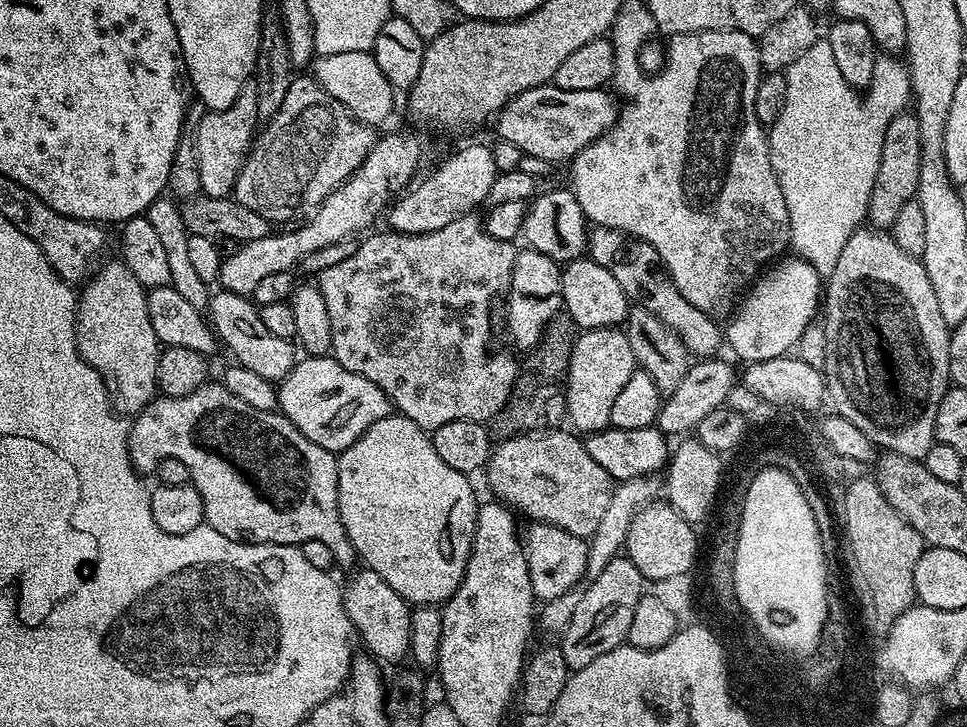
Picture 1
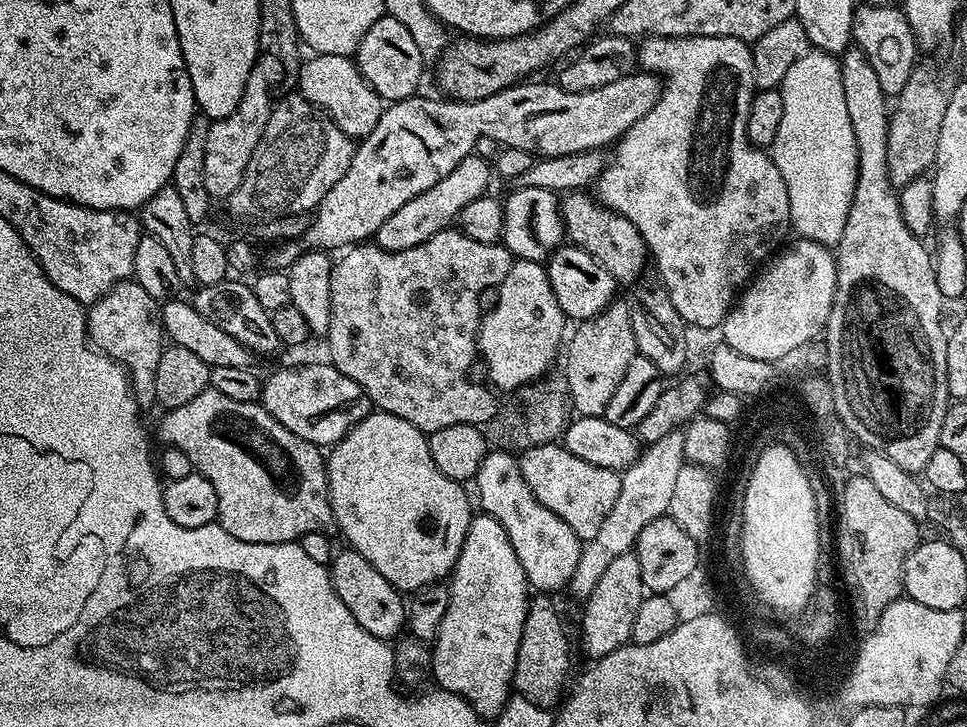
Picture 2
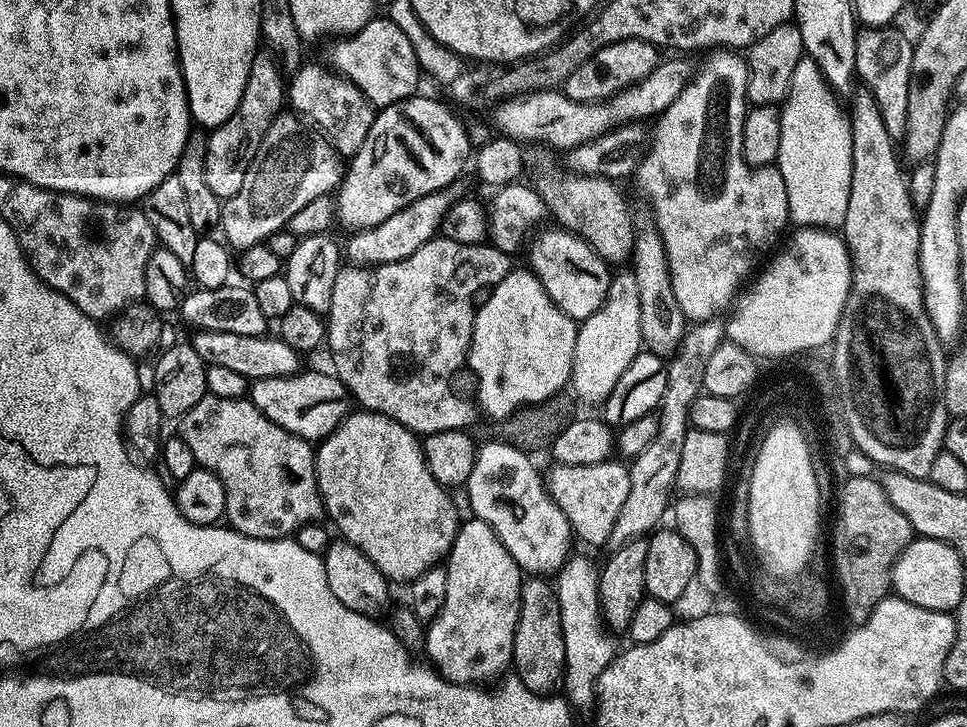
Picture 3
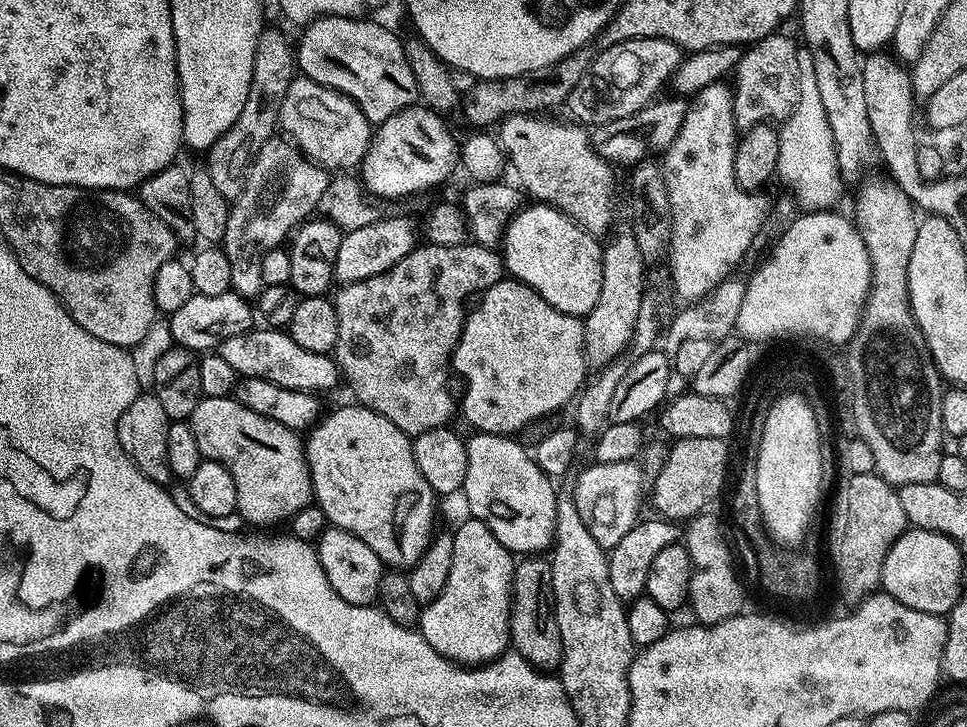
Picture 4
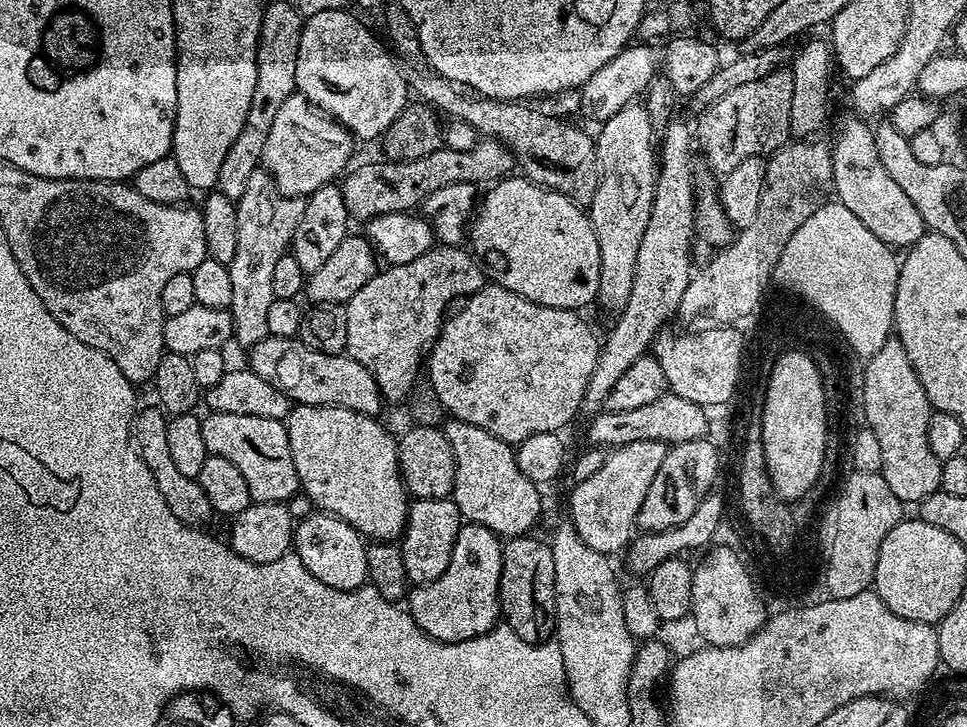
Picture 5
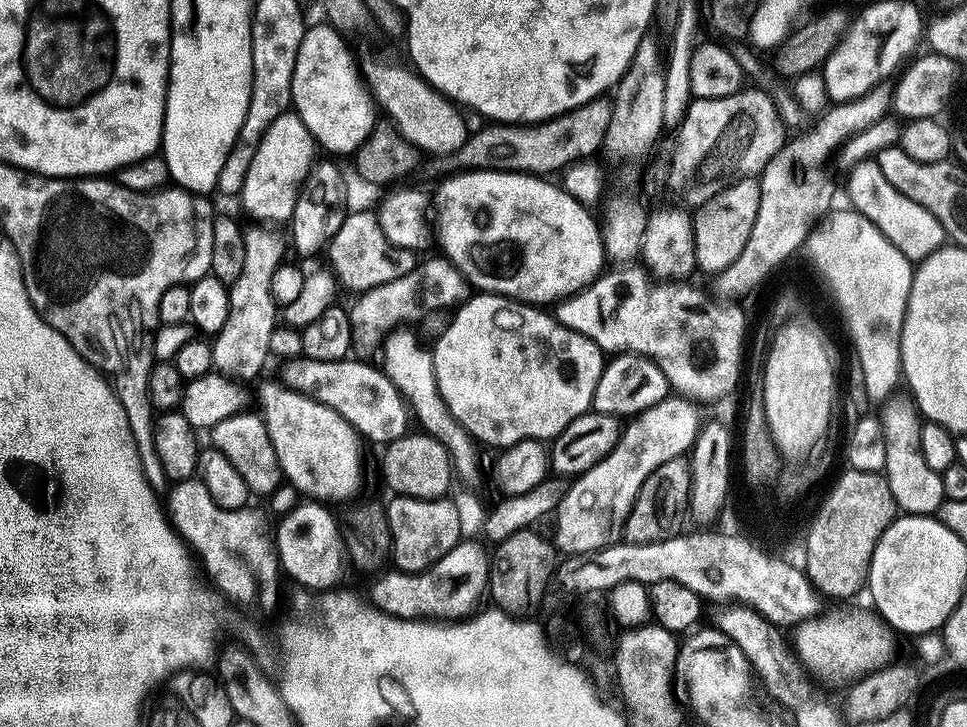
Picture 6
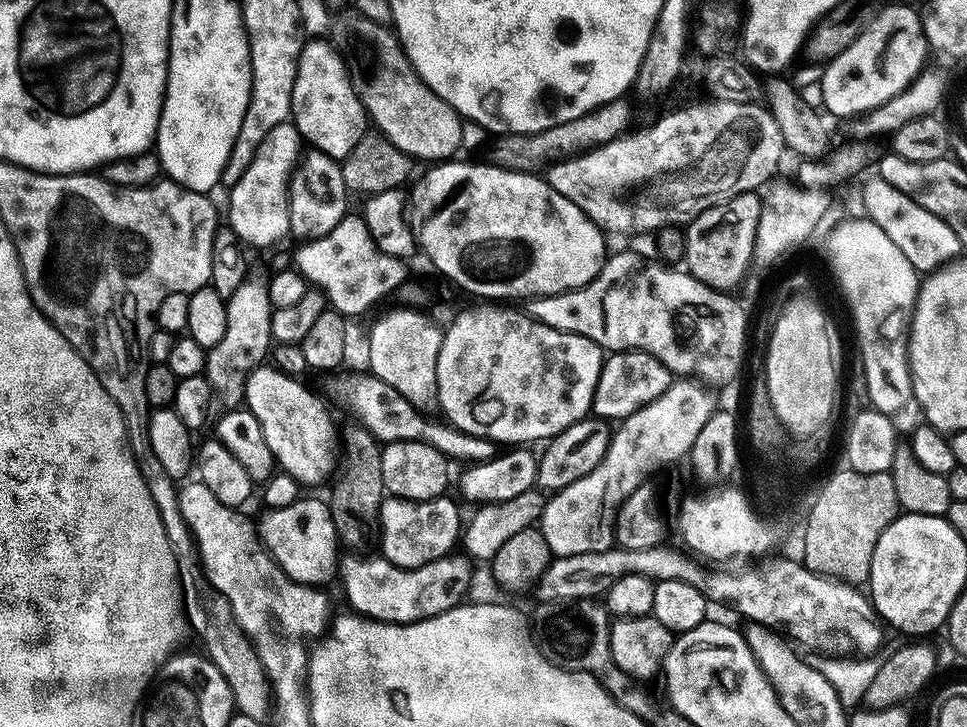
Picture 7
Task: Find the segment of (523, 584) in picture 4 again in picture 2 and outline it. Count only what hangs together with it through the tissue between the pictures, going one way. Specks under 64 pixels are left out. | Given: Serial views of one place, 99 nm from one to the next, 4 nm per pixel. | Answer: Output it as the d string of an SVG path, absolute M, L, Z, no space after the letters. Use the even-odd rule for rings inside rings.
M536 594L528 601L526 622L522 626L522 642L518 646L518 658L511 683L518 695L526 698L526 702L534 702L534 706L549 710L561 703L569 683L568 636L564 633L560 612L552 600L555 599L551 595Z

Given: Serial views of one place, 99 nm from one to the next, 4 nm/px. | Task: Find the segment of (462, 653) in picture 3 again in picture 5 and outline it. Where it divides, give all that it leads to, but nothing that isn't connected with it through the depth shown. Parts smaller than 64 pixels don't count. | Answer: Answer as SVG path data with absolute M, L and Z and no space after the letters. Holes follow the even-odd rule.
M471 522L461 523L446 574L429 584L413 587L406 597L406 611L426 635L447 644L473 640L491 632L501 619L503 553L501 537L492 529Z

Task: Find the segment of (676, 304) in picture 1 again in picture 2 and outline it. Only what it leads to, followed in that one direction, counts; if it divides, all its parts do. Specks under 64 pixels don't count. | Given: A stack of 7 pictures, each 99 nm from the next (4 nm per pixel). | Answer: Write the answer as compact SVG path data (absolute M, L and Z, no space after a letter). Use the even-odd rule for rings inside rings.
M573 190L563 197L560 201L560 212L564 215L564 231L567 239L573 245L584 248L588 251L600 265L606 270L606 274L610 274L617 285L632 284L644 272L644 267L649 267L650 253L648 251L648 243L642 238L642 234L634 226L634 222L630 222L622 214L610 211L604 207L599 200L593 198L587 191Z

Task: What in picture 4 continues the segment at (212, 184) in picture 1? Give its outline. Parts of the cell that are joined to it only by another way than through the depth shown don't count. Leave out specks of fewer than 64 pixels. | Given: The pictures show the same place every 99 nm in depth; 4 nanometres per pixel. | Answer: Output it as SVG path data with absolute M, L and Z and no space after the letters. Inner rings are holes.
M265 27L264 31L260 33L254 54L254 74L250 82L250 94L246 94L246 106L242 106L242 114L238 114L234 126L230 126L230 130L226 130L226 134L222 134L222 138L218 138L218 142L214 142L214 146L207 149L206 152L206 156L208 156L206 170L210 174L216 189L229 202L234 202L242 194L242 190L246 186L248 168L251 166L253 158L258 154L258 150L262 150L264 143L277 135L282 98L286 98L286 90L290 90L290 82L297 75L297 72L298 52L294 47L293 37L291 40L280 28Z

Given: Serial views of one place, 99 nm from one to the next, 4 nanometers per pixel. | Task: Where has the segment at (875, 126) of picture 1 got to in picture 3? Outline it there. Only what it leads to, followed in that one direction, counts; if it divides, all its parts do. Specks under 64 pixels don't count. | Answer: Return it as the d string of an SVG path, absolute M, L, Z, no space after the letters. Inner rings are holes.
M807 54L803 56L798 66L794 66L794 78L790 78L790 90L780 108L782 142L778 145L778 158L775 163L775 167L779 168L782 174L782 182L786 182L788 214L791 223L796 226L813 226L830 230L843 225L846 218L852 177L852 125L835 99L837 100L837 97L824 81L820 67L814 63L811 56Z

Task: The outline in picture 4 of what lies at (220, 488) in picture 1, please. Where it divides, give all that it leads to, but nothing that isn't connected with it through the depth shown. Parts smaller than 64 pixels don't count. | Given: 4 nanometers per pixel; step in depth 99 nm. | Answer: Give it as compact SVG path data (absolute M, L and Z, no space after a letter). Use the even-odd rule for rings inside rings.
M232 396L203 397L198 406L194 406L190 423L201 457L218 462L230 470L238 490L236 510L239 519L244 519L248 524L274 524L278 520L288 522L294 514L298 514L298 510L313 503L312 475L308 469L306 444L301 437L300 440L296 437L299 435L293 429L282 426L282 422L274 422L274 418L266 418L266 414L254 414L254 410L242 406L242 402Z

